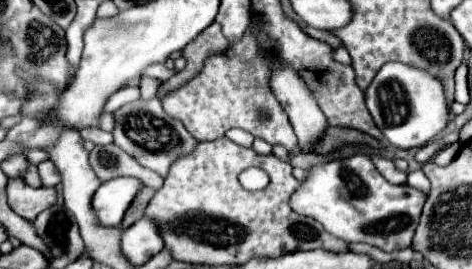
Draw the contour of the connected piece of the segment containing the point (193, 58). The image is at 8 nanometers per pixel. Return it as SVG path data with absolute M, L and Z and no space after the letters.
M213 23L213 27L201 31L201 35L197 35L197 39L193 39L193 43L189 43L189 45L185 45L181 49L181 57L185 57L185 61L187 61L185 69L179 71L179 73L175 73L171 79L167 79L161 85L161 91L157 93L157 97L163 99L171 91L175 91L181 85L185 85L189 79L197 77L201 73L201 69L203 69L205 59L209 59L211 55L217 55L217 53L225 51L227 45L229 43L227 43L227 39L221 33L221 25L219 23Z

